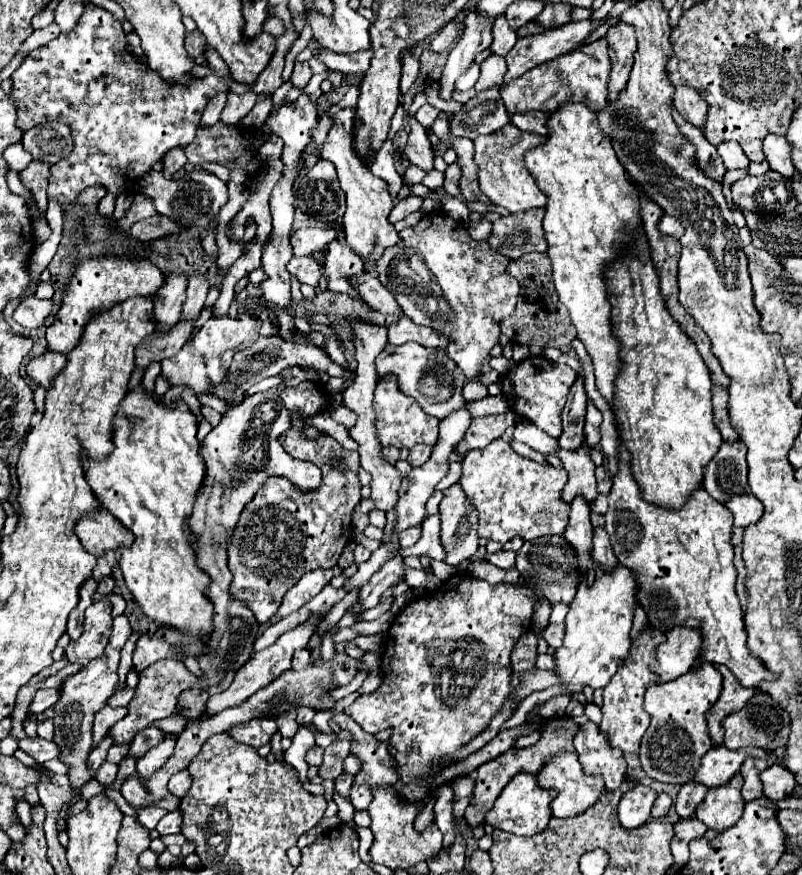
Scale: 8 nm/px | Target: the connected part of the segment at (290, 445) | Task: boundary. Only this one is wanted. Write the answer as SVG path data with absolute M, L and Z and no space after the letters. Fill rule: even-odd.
M289 429L281 435L283 449L301 461L315 463L323 473L323 487L311 495L295 491L283 477L271 477L243 509L239 523L229 543L229 569L233 573L231 595L243 599L259 623L267 623L275 617L283 595L313 569L333 569L343 553L343 547L351 541L351 515L361 501L361 483L357 477L359 455L357 451L343 449L333 437L321 435L317 441L303 439L301 431ZM341 455L347 471L341 473L329 467L329 459Z

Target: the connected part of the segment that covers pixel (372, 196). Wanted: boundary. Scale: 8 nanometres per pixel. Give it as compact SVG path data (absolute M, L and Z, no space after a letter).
M343 109L333 115L333 125L321 147L321 157L335 165L339 181L341 181L341 189L347 195L347 211L343 217L343 231L345 231L347 243L351 245L351 249L357 255L375 263L387 247L399 243L401 239L399 239L395 227L387 223L387 215L393 209L393 199L387 191L387 183L383 179L375 177L371 173L371 169L355 155L355 151L351 147L353 115L355 115L353 109Z

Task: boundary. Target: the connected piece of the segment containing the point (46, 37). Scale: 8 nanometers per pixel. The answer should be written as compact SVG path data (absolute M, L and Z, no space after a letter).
M53 21L51 25L47 25L47 27L43 27L43 29L35 29L35 31L25 39L21 51L23 51L23 53L29 53L29 51L33 51L33 49L37 49L37 47L45 47L45 45L47 45L51 39L55 39L59 33L61 33L61 29L57 27L55 21Z

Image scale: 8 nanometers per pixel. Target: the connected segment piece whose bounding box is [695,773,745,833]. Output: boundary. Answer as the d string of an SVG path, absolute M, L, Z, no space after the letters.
M735 773L733 779L729 779L725 785L709 789L703 803L697 807L695 815L699 821L703 821L709 829L725 831L743 815L745 801L741 797L743 779L739 773Z

